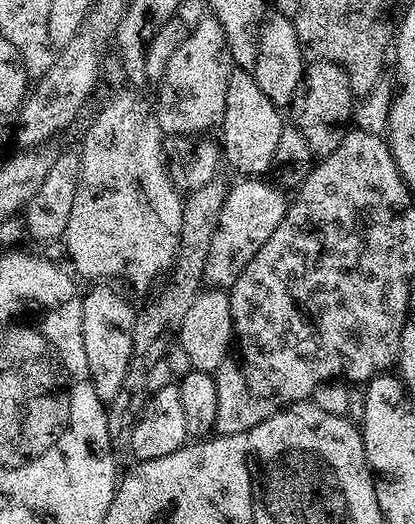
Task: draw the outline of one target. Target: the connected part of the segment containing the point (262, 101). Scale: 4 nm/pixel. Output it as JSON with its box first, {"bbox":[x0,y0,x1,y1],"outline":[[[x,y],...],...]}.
{"bbox":[221,70,285,178],"outline":[[[232,70],[229,74],[229,90],[225,90],[225,114],[221,125],[223,140],[221,152],[233,167],[247,178],[259,178],[273,168],[277,154],[277,142],[285,127],[285,116],[280,105],[269,102],[268,96],[257,87],[249,74]]]}

